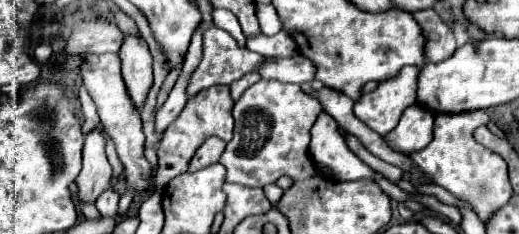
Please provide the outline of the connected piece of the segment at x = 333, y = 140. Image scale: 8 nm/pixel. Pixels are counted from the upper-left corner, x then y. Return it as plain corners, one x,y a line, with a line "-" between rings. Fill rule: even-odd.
321,113
321,115
317,117
313,129
311,129
311,145
309,145
309,153
311,153
311,157
313,157
315,161
319,161
319,163
331,167
333,177
335,177
337,181
373,179
373,181
377,181
377,183
389,193
391,199
395,199
395,201
399,201
399,199
401,199
401,201
407,201
407,199
409,199
409,195
407,195
405,191
401,191
397,185
393,185
393,183
389,183
387,179
383,179
381,175
377,175
369,165
365,165
365,163
363,163
363,161
347,147
345,139
343,139
343,137
339,135
339,131
337,131
337,121
335,121
331,115
327,115
327,113

